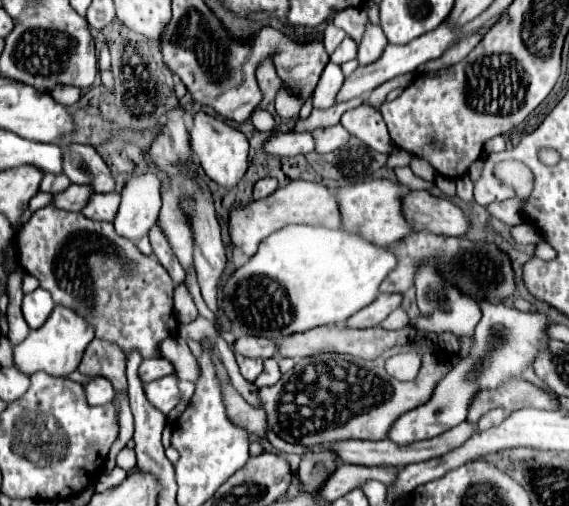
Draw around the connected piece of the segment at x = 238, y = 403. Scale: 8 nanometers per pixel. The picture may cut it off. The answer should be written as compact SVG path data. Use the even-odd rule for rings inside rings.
M221 365L217 369L217 373L219 373L219 379L225 383L225 401L227 401L229 417L239 427L245 427L249 433L253 433L257 437L265 437L265 411L255 409L255 407L251 407L249 403L243 401L243 397L229 385L227 371Z

